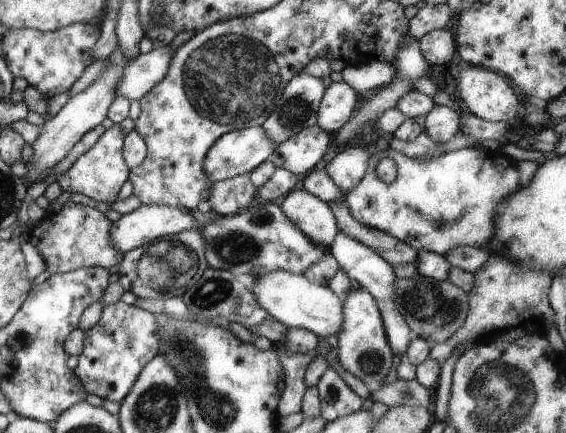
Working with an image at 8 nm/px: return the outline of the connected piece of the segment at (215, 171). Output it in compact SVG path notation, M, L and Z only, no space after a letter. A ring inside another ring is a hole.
M261 126L250 127L245 129L234 129L228 134L222 135L207 152L202 170L207 172L209 180L214 184L230 177L251 173L258 168L263 162L269 159L273 154L277 144L269 140L271 136L261 128Z

